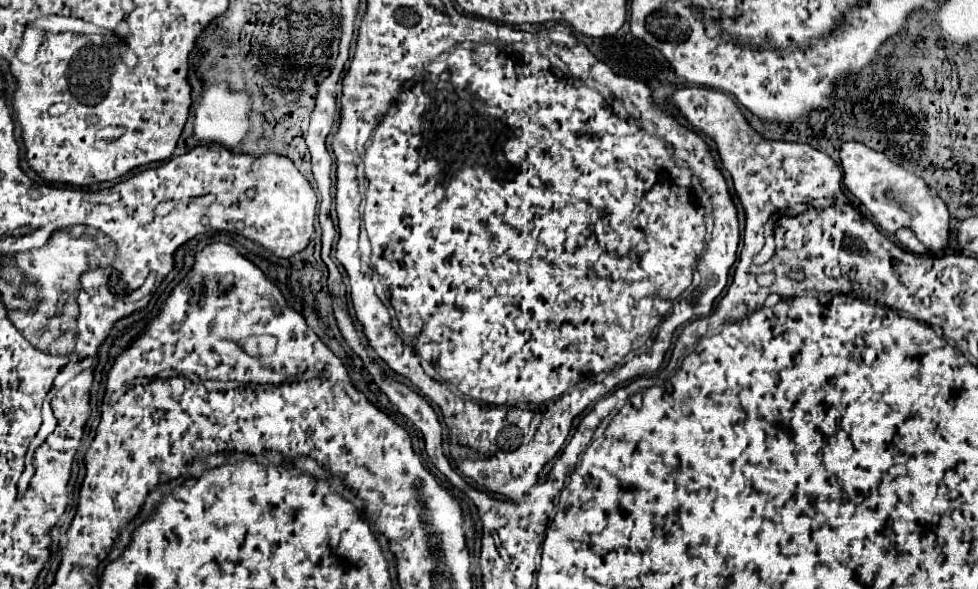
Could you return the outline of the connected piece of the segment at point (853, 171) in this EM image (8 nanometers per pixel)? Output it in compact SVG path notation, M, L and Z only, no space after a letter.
M853 141L841 147L841 167L845 187L871 211L879 229L883 229L887 235L893 235L897 227L911 227L917 239L931 253L941 253L949 245L949 209L943 199L929 195L921 177L889 161L887 155L881 155L879 151Z

